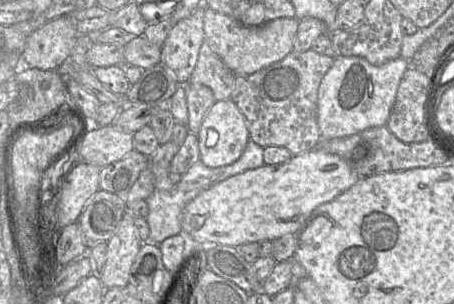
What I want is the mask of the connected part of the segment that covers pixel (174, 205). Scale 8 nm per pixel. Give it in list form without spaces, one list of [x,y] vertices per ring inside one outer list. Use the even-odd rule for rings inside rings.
[[[249,139],[240,158],[232,164],[211,168],[204,165],[203,162],[198,159],[186,173],[181,175],[180,181],[177,184],[173,184],[168,177],[169,167],[179,148],[180,146],[170,140],[160,145],[156,152],[149,157],[155,187],[153,193],[146,199],[149,209],[146,220],[150,229],[149,240],[151,243],[161,243],[166,238],[177,235],[182,231],[182,211],[184,207],[200,193],[231,176],[264,165],[264,148]]]

